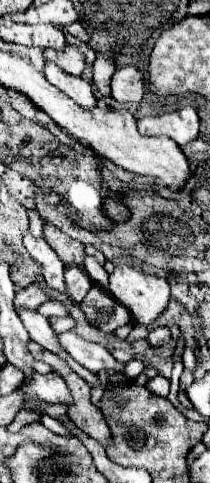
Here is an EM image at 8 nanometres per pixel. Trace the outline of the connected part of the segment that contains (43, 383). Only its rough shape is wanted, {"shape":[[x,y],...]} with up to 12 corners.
{"shape":[[57,373],[35,375],[21,385],[23,409],[31,399],[71,403],[71,393]]}

